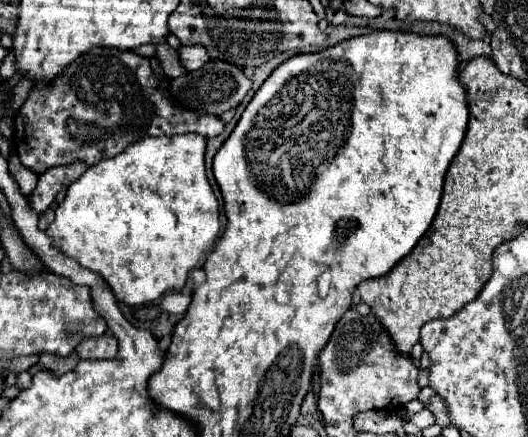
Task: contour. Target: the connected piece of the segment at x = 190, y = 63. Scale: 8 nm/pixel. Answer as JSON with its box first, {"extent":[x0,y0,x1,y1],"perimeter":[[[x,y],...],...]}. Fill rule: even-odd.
{"extent":[179,45,209,71],"perimeter":[[[199,45],[179,47],[179,59],[187,71],[195,71],[197,67],[203,67],[209,61],[209,53],[205,47],[199,47]]]}

